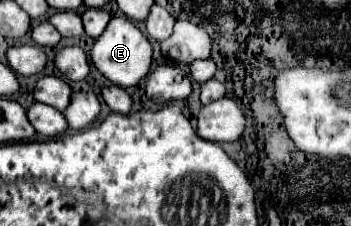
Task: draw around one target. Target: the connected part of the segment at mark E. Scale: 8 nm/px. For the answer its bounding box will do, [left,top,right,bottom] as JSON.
[91,16,153,88]

